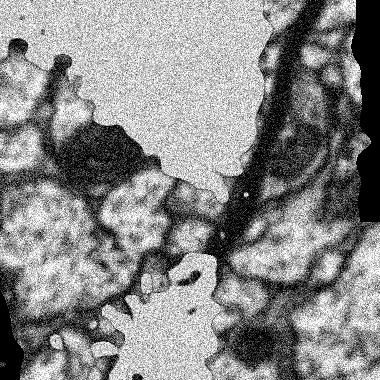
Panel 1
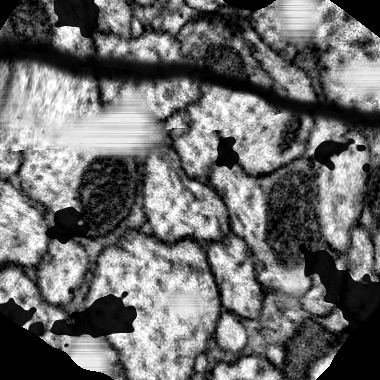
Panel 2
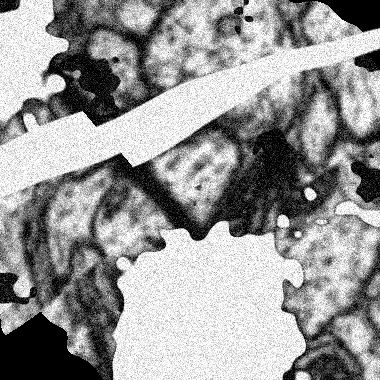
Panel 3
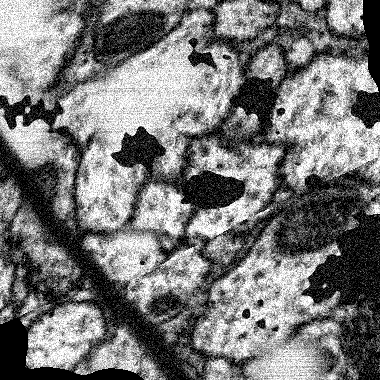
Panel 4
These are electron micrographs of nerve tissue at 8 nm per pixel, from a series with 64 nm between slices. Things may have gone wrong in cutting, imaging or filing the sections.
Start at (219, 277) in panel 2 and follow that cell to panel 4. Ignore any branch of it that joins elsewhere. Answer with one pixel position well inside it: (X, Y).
(266, 68)

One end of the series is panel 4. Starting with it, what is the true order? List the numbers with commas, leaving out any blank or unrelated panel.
4, 3, 1, 2

